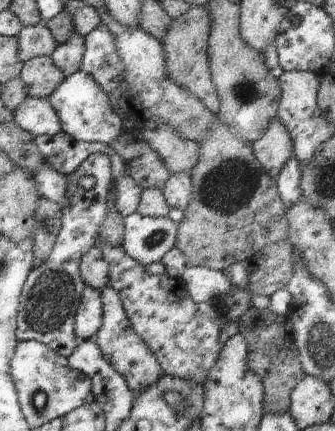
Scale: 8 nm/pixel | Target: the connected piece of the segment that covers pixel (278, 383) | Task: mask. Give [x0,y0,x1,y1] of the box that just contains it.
[239,306,306,413]

